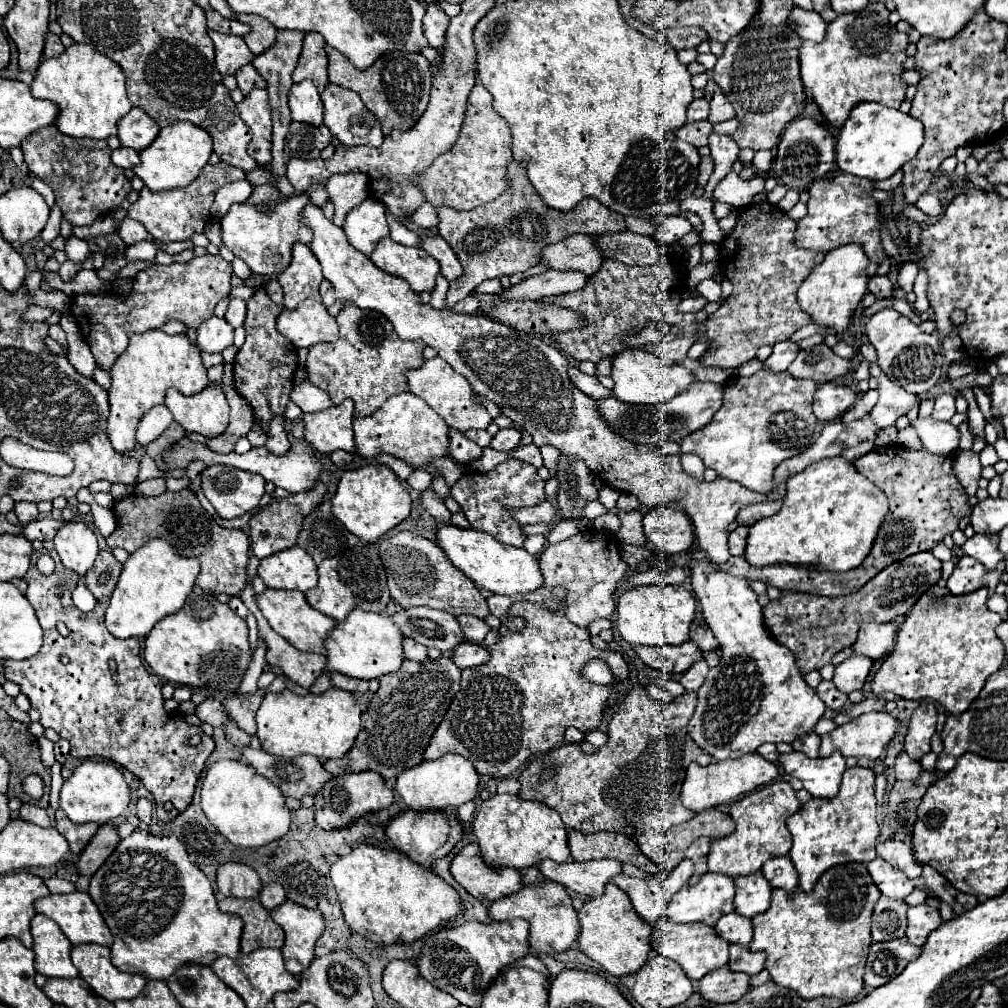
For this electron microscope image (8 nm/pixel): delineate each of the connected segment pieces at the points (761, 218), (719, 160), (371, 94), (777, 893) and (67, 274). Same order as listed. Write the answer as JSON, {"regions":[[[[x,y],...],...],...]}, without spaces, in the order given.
{"regions":[[[[760,199],[750,203],[746,209],[740,209],[736,215],[734,229],[722,239],[720,243],[720,269],[726,281],[734,285],[732,295],[722,303],[722,307],[712,313],[704,321],[704,335],[708,339],[708,351],[700,357],[704,367],[740,367],[742,363],[756,357],[756,351],[762,345],[774,345],[776,341],[790,339],[794,331],[810,323],[810,317],[798,309],[796,291],[802,281],[808,277],[810,269],[824,259],[822,251],[816,249],[802,249],[796,245],[794,239],[796,221],[790,219],[782,209],[778,209],[768,199]]],[[[716,131],[710,133],[710,141],[708,141],[708,147],[710,147],[710,155],[714,159],[714,173],[708,181],[708,185],[704,187],[704,195],[702,199],[696,199],[696,201],[710,201],[712,203],[712,191],[716,189],[716,185],[730,173],[730,167],[732,163],[736,161],[738,157],[738,145],[736,141],[730,137],[730,135],[720,135]]],[[[326,45],[326,55],[328,55],[328,79],[336,85],[348,87],[356,91],[364,105],[380,119],[384,135],[388,135],[392,129],[410,129],[424,113],[428,99],[430,99],[430,85],[432,85],[432,75],[430,75],[430,63],[422,53],[406,53],[406,51],[390,51],[378,57],[370,69],[356,69],[342,53]]],[[[864,863],[834,865],[832,869],[820,875],[812,893],[804,893],[798,887],[798,893],[790,897],[788,893],[782,893],[782,889],[772,889],[770,909],[752,917],[754,939],[750,943],[750,949],[766,951],[766,969],[770,971],[772,981],[782,987],[794,989],[800,997],[838,997],[844,1001],[852,1001],[864,989],[862,975],[868,957],[868,947],[872,943],[870,915],[878,899],[878,887],[874,885],[874,881],[870,881],[870,873]]],[[[65,261],[61,264],[58,271],[61,279],[68,282],[78,271],[82,270],[82,263],[74,263],[73,261]]]]}

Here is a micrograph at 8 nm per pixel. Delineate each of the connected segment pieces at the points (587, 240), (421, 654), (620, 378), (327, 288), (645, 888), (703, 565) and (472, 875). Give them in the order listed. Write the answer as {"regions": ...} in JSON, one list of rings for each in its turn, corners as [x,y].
{"regions":[[[[590,235],[566,237],[566,241],[548,245],[542,251],[542,263],[546,263],[550,269],[578,269],[588,277],[592,277],[600,269],[602,259],[602,251]]],[[[406,637],[402,645],[404,645],[404,659],[414,659],[414,661],[418,661],[418,663],[422,663],[422,661],[428,659],[426,647],[422,647],[420,643],[412,641],[410,637]]],[[[624,349],[612,361],[612,379],[614,379],[614,397],[626,403],[642,405],[660,405],[686,391],[694,381],[694,373],[678,363],[666,363],[658,355],[646,349]]],[[[322,281],[320,283],[320,295],[322,295],[322,303],[328,307],[336,301],[336,293],[334,293],[334,287],[330,285],[330,281]]],[[[682,859],[668,877],[660,879],[656,875],[650,875],[646,879],[638,879],[638,877],[626,877],[626,875],[614,875],[610,879],[610,883],[618,885],[620,889],[624,889],[634,905],[634,909],[638,911],[638,915],[648,921],[648,923],[656,923],[664,917],[666,905],[670,903],[672,895],[690,879],[692,875],[692,861],[690,859]]],[[[700,549],[694,551],[690,569],[692,591],[700,601],[704,621],[712,629],[722,651],[720,663],[708,671],[706,681],[698,689],[698,705],[692,719],[686,725],[690,737],[716,761],[724,761],[742,757],[746,753],[754,753],[762,743],[792,743],[812,733],[816,721],[824,715],[826,705],[818,697],[818,693],[804,681],[796,665],[794,653],[790,653],[770,633],[766,633],[766,625],[762,623],[762,619],[750,619],[750,599],[758,599],[758,595],[750,589],[748,581],[718,571],[716,565],[710,563],[710,559]]],[[[476,843],[466,845],[452,861],[452,877],[476,899],[492,903],[522,887],[518,869],[494,869],[488,867],[480,855]]]]}

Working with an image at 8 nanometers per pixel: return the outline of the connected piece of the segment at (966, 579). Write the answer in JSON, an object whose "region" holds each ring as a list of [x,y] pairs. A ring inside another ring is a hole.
{"region":[[[964,555],[956,563],[954,573],[946,581],[946,587],[950,589],[952,595],[966,595],[980,587],[986,587],[990,593],[994,593],[1002,573],[1004,573],[1004,561],[1000,561],[994,571],[988,571],[980,561]]]}

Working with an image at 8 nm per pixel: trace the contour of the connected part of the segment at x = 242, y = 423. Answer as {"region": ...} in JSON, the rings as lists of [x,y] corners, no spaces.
{"region":[[[224,363],[224,377],[222,377],[222,391],[228,399],[230,405],[230,423],[226,427],[226,431],[214,439],[208,441],[208,447],[214,451],[232,451],[234,443],[248,435],[250,427],[252,427],[252,407],[248,405],[248,401],[244,397],[240,397],[240,393],[234,389],[234,381],[232,381],[232,365]]]}

